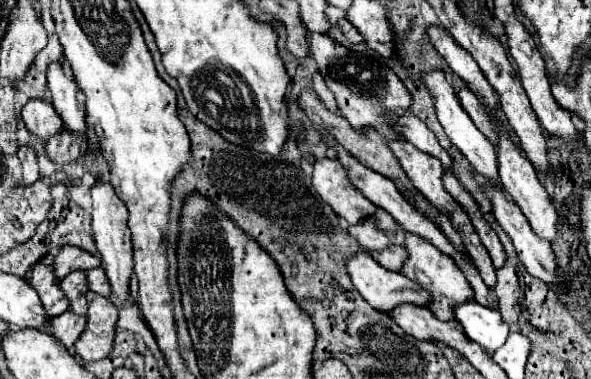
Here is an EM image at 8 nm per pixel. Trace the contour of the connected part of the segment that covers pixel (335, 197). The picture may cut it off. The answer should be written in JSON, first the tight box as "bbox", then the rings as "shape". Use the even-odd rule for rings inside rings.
{"bbox":[313,158,377,224],"shape":[[[331,158],[315,162],[313,190],[325,204],[335,210],[339,218],[345,218],[349,224],[357,224],[377,210],[371,200],[367,200],[351,186],[345,168]]]}

